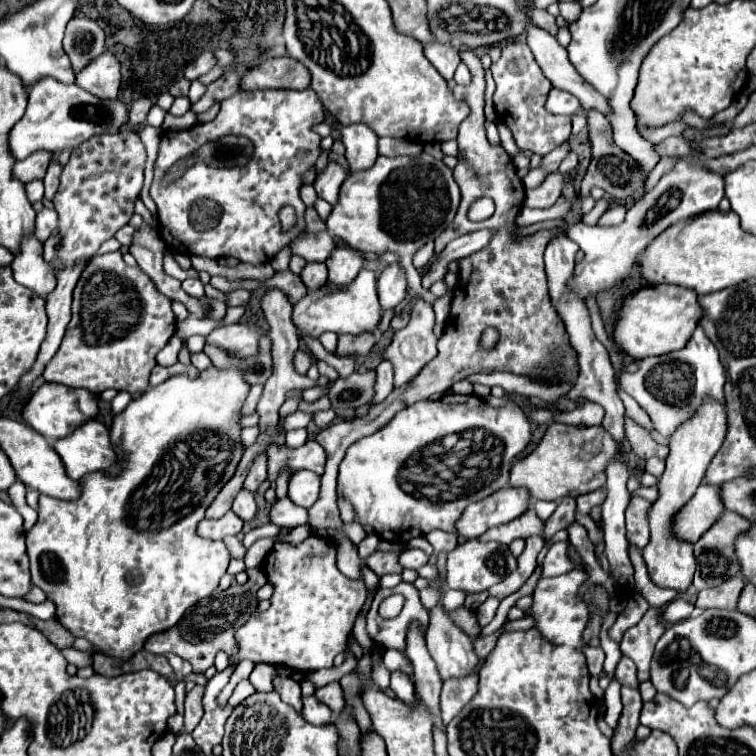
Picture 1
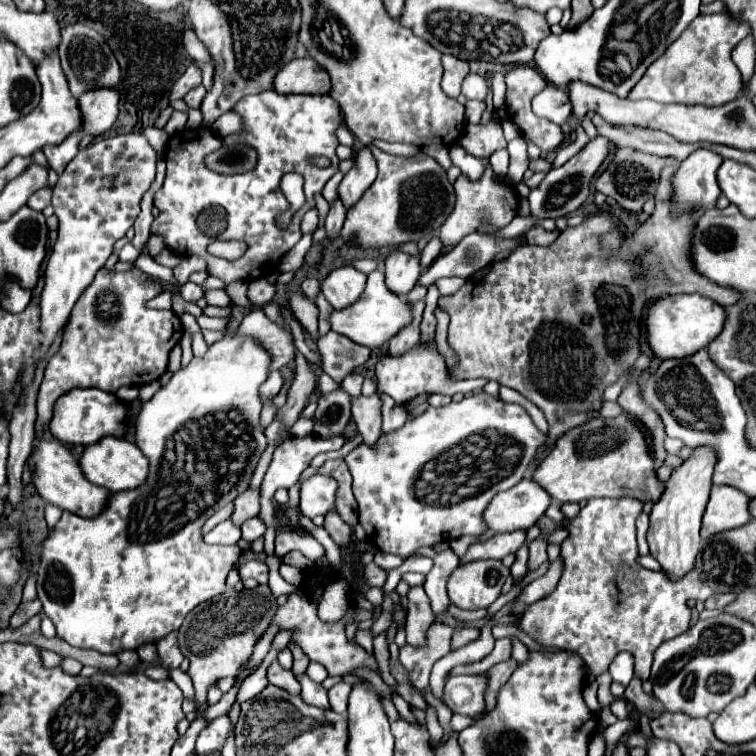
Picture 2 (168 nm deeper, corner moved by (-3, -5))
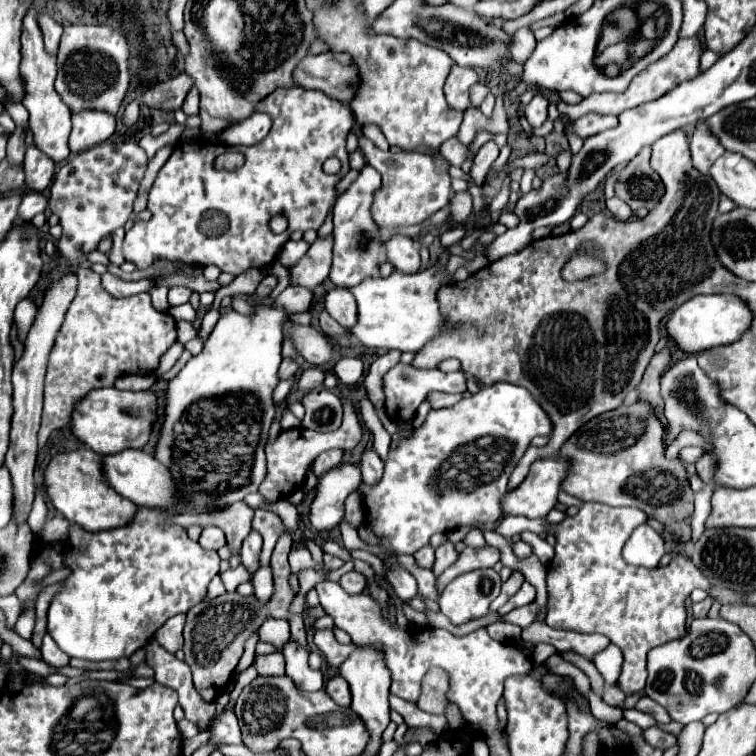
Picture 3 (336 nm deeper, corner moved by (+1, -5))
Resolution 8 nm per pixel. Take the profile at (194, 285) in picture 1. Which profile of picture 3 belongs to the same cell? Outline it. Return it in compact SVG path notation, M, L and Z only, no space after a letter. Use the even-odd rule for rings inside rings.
M171 287L169 289L169 305L181 305L189 301L191 291L187 287Z

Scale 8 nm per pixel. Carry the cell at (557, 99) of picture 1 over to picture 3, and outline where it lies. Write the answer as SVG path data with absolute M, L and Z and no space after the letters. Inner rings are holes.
M537 93L531 99L531 103L525 107L525 117L527 117L531 127L541 127L545 123L545 119L547 119L547 105L549 105L547 97Z

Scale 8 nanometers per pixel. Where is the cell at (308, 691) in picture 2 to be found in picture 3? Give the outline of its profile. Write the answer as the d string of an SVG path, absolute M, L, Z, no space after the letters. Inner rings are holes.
M289 639L285 643L285 661L287 661L287 675L295 681L295 685L301 691L319 691L323 689L323 675L313 671L307 665L307 657L309 651L295 643L293 639Z

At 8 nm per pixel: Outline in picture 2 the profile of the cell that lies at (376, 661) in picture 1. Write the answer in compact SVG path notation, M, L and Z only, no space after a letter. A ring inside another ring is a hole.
M393 693L392 702L395 705L399 715L403 717L403 719L409 721L410 723L418 722L411 712L410 704L407 703L400 695Z

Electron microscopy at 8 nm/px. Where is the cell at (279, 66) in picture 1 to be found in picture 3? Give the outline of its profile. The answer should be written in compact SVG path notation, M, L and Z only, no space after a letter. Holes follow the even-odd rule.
M321 53L305 57L295 69L297 85L305 89L317 89L341 103L351 103L361 77L353 59L345 53Z

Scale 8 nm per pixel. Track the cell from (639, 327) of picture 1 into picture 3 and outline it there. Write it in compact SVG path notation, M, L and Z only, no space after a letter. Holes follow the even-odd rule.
M697 295L667 317L667 333L685 353L699 353L737 341L753 319L755 311L737 295Z

